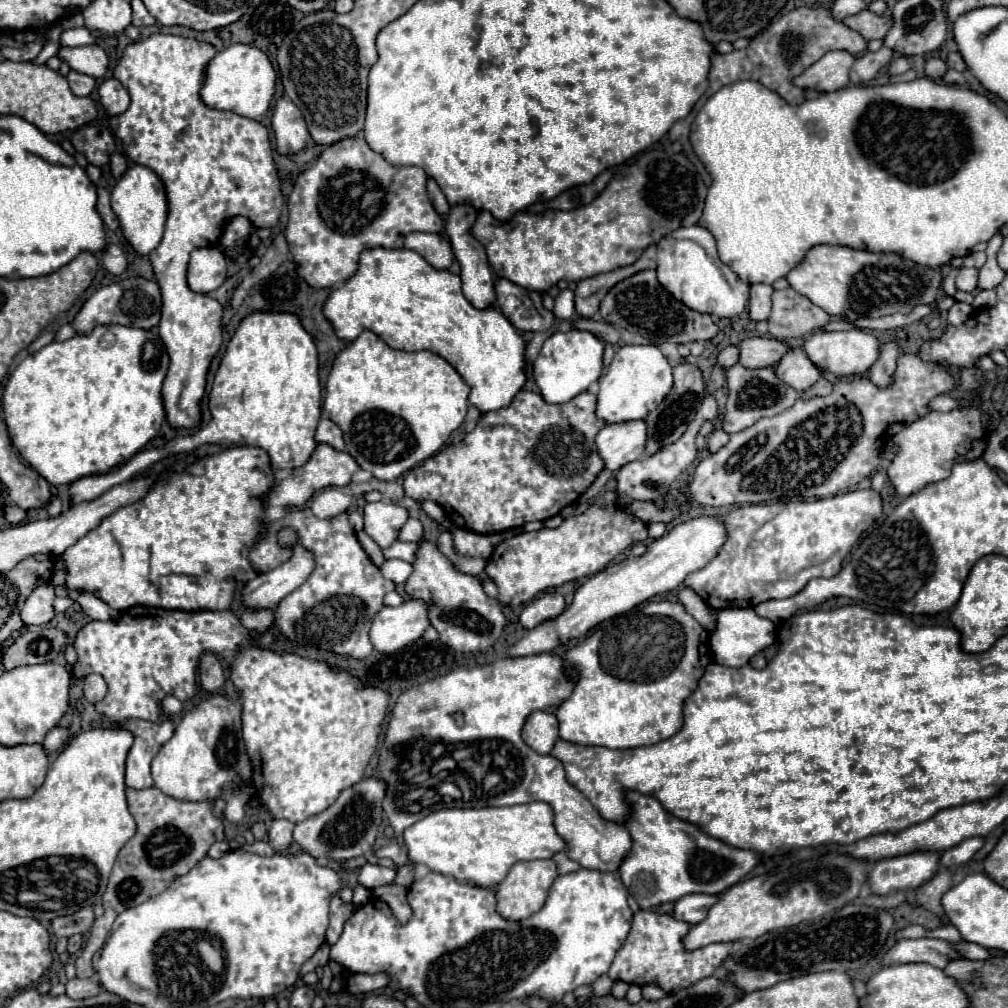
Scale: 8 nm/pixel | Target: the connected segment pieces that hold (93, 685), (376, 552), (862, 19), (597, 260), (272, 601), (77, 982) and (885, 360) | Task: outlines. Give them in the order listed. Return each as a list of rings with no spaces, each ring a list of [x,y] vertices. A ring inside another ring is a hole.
[[[90,674],[82,680],[84,684],[84,696],[88,702],[96,704],[100,700],[104,700],[104,694],[106,694],[106,682],[100,674]]]
[[[364,530],[358,532],[358,542],[360,542],[360,546],[364,548],[364,552],[368,554],[368,558],[370,558],[376,566],[382,566],[382,564],[386,562],[384,554],[382,554],[382,548],[380,548]]]
[[[868,8],[848,16],[842,20],[848,28],[856,30],[864,40],[872,40],[872,38],[884,38],[888,28],[892,26],[892,18],[890,16],[878,16],[874,12],[870,12]]]
[[[646,150],[632,164],[632,174],[615,175],[606,190],[586,206],[568,212],[518,212],[506,222],[496,222],[490,212],[480,212],[472,234],[486,248],[496,276],[504,276],[526,290],[546,292],[558,280],[580,282],[632,264],[628,262],[630,252],[646,250],[680,226],[694,226],[702,216],[704,198],[706,186],[684,154],[668,156],[662,150]],[[612,199],[618,200],[614,206]]]
[[[296,544],[292,550],[292,558],[280,564],[278,568],[258,574],[250,580],[242,590],[242,604],[250,608],[270,608],[276,606],[284,596],[296,590],[306,578],[312,574],[316,562],[314,554]]]
[[[74,978],[74,980],[68,980],[68,984],[66,984],[66,996],[72,998],[72,1000],[96,996],[96,994],[100,994],[100,992],[102,992],[102,988],[100,988],[100,984],[94,982],[94,980]]]
[[[894,342],[884,344],[880,350],[880,358],[876,360],[876,364],[868,370],[870,380],[878,386],[878,388],[888,388],[894,382],[894,370],[896,370],[896,360],[898,360],[898,346]]]

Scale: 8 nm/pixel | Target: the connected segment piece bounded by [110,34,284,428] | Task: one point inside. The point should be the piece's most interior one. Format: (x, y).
(215, 164)

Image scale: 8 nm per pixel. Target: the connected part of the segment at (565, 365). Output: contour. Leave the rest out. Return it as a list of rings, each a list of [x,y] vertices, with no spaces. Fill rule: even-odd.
[[[568,330],[552,334],[538,358],[534,360],[534,380],[550,404],[562,404],[574,396],[586,392],[592,382],[596,382],[604,372],[604,342],[586,330]]]

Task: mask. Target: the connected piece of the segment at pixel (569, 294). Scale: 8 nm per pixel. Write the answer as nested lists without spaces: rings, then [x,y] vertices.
[[[562,290],[556,298],[556,306],[554,306],[554,316],[556,318],[572,318],[574,314],[574,292],[572,290]]]

